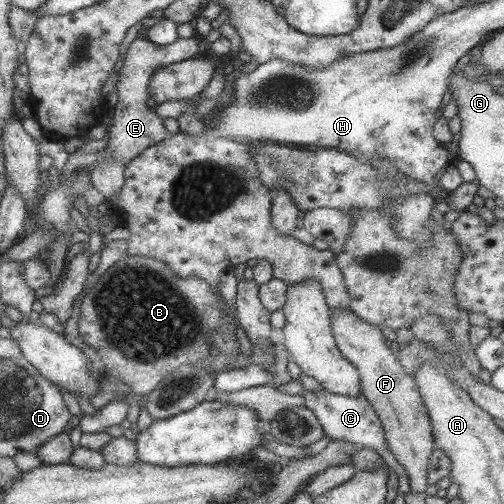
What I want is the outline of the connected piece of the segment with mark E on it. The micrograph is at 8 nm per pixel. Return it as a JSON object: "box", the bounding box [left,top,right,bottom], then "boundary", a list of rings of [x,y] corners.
{"box":[89,36,203,221],"boundary":[[[137,36],[129,44],[127,52],[124,55],[124,64],[118,71],[116,82],[117,103],[114,106],[111,127],[109,127],[109,139],[102,149],[103,154],[107,154],[107,161],[101,161],[99,165],[93,165],[89,171],[89,180],[97,192],[100,192],[105,200],[111,202],[111,213],[114,214],[117,221],[117,208],[114,206],[115,191],[119,193],[121,185],[124,183],[124,170],[126,164],[136,157],[142,150],[145,150],[153,142],[165,139],[169,133],[163,127],[163,121],[145,105],[147,96],[147,82],[149,78],[161,66],[173,62],[182,62],[190,58],[197,58],[203,54],[197,42],[192,37],[185,39],[175,39],[167,45],[155,45],[145,36]]]}

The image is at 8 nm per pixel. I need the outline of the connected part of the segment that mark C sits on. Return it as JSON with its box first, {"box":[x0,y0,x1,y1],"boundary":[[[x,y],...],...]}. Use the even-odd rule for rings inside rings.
{"box":[300,391,410,492],"boundary":[[[303,391],[300,395],[303,398],[304,407],[306,407],[318,420],[322,432],[330,440],[341,440],[350,444],[359,444],[362,448],[373,450],[383,461],[387,468],[397,475],[399,492],[408,492],[410,485],[407,474],[395,461],[395,456],[388,450],[384,444],[384,432],[380,420],[375,415],[369,402],[365,401],[363,396],[352,398],[349,396],[335,395],[327,391]]]}

